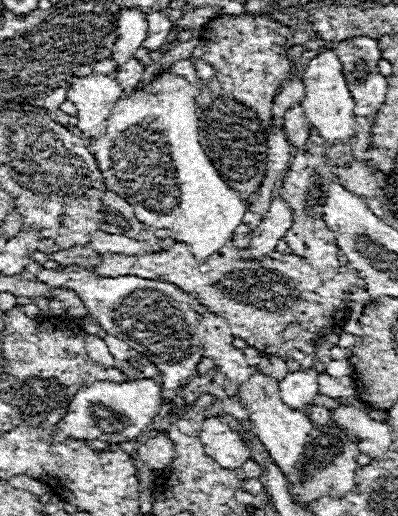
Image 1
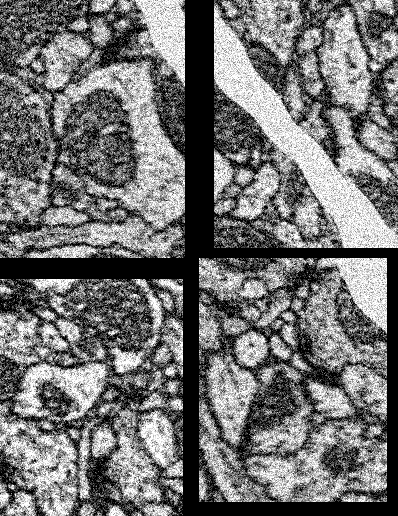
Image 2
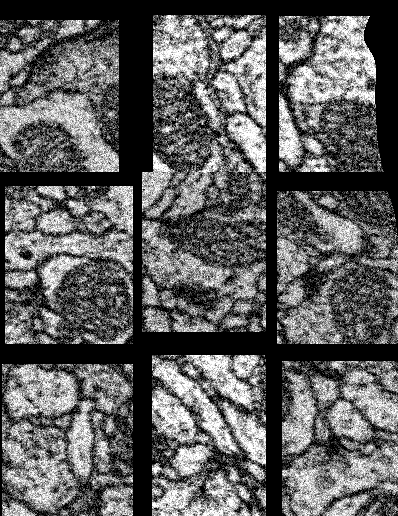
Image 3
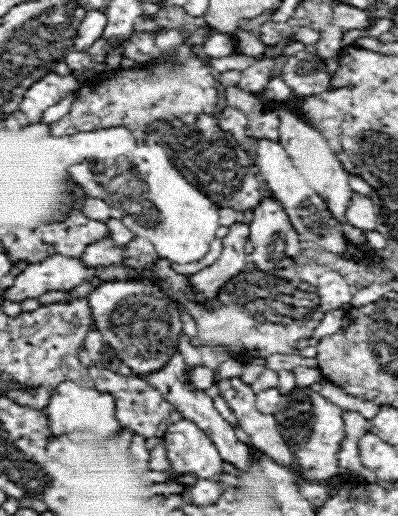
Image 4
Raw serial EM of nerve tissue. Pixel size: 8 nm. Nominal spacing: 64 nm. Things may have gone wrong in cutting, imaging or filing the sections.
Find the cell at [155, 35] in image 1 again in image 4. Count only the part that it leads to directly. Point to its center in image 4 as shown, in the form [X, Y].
[120, 16]

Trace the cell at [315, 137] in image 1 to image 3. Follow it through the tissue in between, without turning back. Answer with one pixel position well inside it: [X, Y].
[240, 185]

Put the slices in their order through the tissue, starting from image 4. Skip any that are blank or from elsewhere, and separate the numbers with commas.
4, 3, 2, 1

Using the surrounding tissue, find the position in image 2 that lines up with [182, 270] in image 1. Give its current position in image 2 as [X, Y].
[138, 237]

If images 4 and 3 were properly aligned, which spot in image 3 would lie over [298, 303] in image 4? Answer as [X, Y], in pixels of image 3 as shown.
[259, 245]

